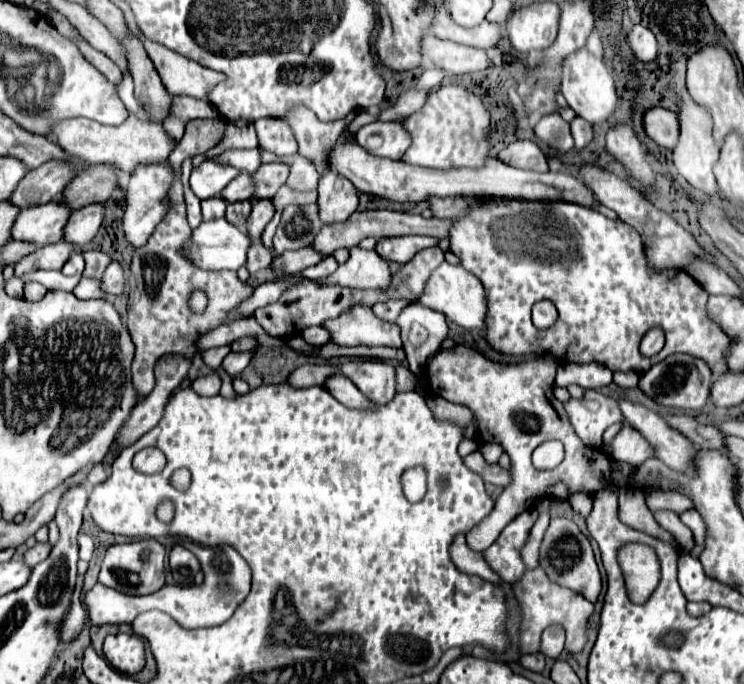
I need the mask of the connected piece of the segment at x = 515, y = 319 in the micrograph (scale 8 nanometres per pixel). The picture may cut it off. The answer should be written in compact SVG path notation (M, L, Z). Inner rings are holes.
M429 197L427 199L433 211L433 217L453 219L449 229L449 247L459 257L461 265L471 271L485 287L487 297L487 325L483 327L487 343L505 355L543 355L551 353L557 361L569 363L597 363L611 371L635 371L645 373L655 363L663 361L673 353L689 353L693 357L703 359L711 369L713 377L721 377L727 373L727 335L707 317L707 291L689 277L683 269L655 269L647 263L645 247L641 237L631 225L623 221L613 221L601 215L599 211L561 201L505 201L499 197L497 201L483 203L477 197ZM539 227L547 237L555 237L563 243L569 239L567 247L557 247L565 259L565 255L573 255L571 263L555 261L543 263L545 247L539 243ZM551 299L559 311L559 317L549 329L535 329L531 321L531 307L541 301ZM651 327L661 327L665 333L665 347L653 355L643 357L639 351L639 343L643 335Z

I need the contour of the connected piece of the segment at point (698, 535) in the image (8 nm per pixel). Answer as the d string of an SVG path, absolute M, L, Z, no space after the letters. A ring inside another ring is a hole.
M691 509L691 511L683 511L679 517L681 517L681 521L683 521L687 527L691 527L697 545L703 545L703 543L705 543L705 523L703 523L701 515Z

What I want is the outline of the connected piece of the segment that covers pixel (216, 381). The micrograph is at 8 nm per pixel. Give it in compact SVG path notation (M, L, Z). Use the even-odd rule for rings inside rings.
M213 371L211 375L201 375L197 377L191 387L199 393L199 395L217 395L221 389L221 377Z

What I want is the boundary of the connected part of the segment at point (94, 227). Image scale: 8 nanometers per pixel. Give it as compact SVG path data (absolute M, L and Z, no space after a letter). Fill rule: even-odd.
M87 205L79 211L71 213L71 221L63 227L63 241L69 241L75 247L89 243L103 221L103 207L101 205Z

